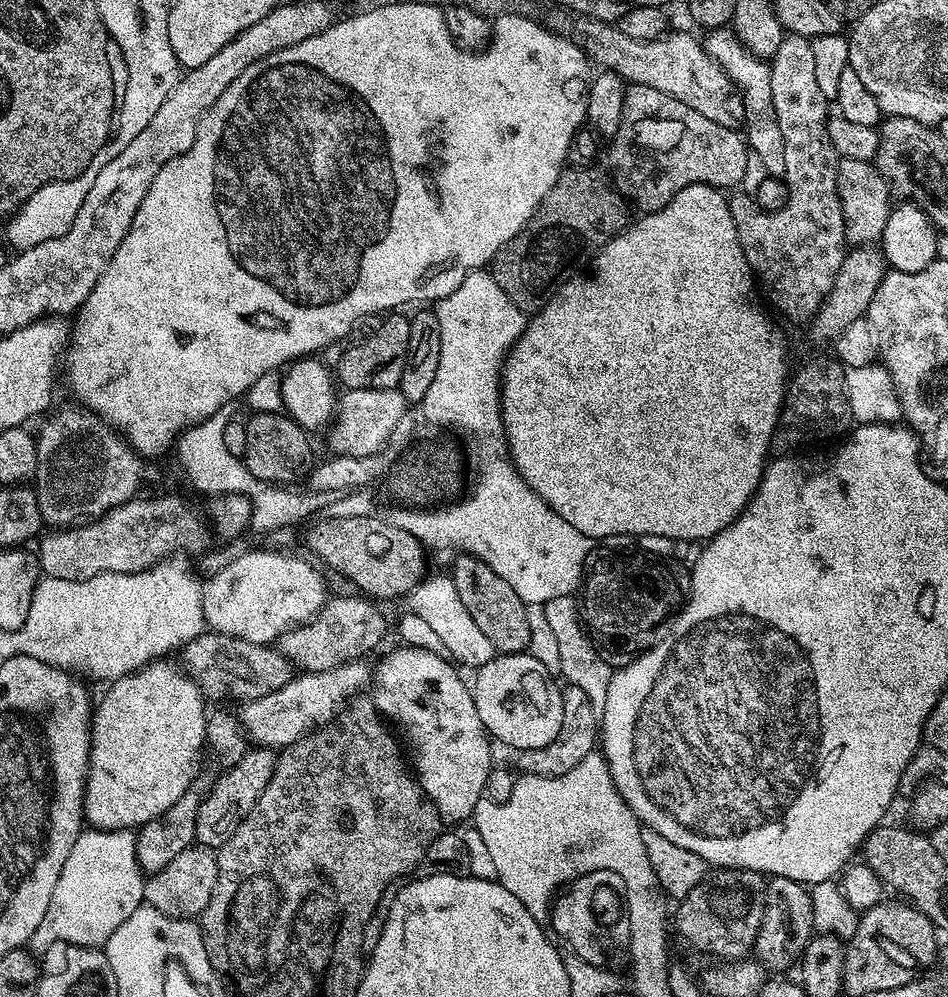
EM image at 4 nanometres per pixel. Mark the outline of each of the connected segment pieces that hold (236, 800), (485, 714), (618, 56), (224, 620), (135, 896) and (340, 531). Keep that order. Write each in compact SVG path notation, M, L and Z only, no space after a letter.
M256 746L245 751L238 763L231 765L216 782L209 796L205 795L200 801L200 813L196 819L196 840L203 847L219 850L230 834L237 829L241 821L248 816L250 810L257 804L262 790L273 777L276 769L277 753L270 748Z
M510 652L496 654L490 662L475 669L476 681L471 681L470 687L474 706L478 706L478 718L482 718L482 726L493 741L501 740L508 748L520 748L521 753L538 750L558 736L558 729L562 726L562 698L561 685L556 685L553 673L548 672L546 666L528 652Z
M549 8L545 18L546 27L578 46L593 65L600 64L596 66L616 72L628 84L650 86L650 90L678 98L678 102L690 106L690 110L698 110L698 114L710 118L710 122L718 122L727 128L737 127L738 96L734 85L723 66L690 33L672 30L656 40L639 40L630 38L630 34L626 34L615 23L583 16L571 12L569 8Z
M264 548L257 552L244 552L233 560L231 557L222 566L222 570L208 578L203 585L205 625L213 632L236 636L246 642L272 644L290 629L307 624L316 617L330 596L323 574L315 568L316 564L311 559L308 560L303 560L300 556L287 556L284 552L267 552Z
M131 829L81 831L62 866L46 915L29 940L29 949L35 955L42 956L54 944L103 947L114 931L140 908L145 877L136 854L136 837Z
M374 514L350 518L327 515L315 519L308 527L304 540L313 553L310 554L352 582L359 593L375 601L405 597L423 581L422 574L426 570L424 545L386 518Z

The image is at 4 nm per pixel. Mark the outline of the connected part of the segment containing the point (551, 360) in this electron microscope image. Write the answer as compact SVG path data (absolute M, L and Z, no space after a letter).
M708 184L686 186L682 190L678 190L678 194L674 194L674 198L670 202L666 202L666 206L662 206L662 210L641 215L639 217L641 220L633 219L623 232L619 232L618 235L612 237L610 242L606 242L606 246L602 246L602 250L593 258L587 268L573 276L571 280L567 280L553 296L545 299L543 308L529 319L523 334L518 338L518 342L514 342L514 346L504 359L504 366L500 370L500 413L504 415L504 431L512 465L519 470L520 477L524 479L526 486L530 486L530 490L534 490L534 494L538 494L538 498L542 498L542 502L546 502L546 506L550 506L550 510L554 510L554 514L566 518L566 522L570 522L570 526L574 526L574 530L586 534L589 541L604 542L607 541L604 540L607 536L637 538L642 535L661 535L663 538L670 538L677 542L683 542L683 540L711 541L713 536L719 536L722 530L726 530L726 526L733 524L743 514L745 508L752 503L752 496L758 490L760 479L764 477L766 465L770 460L768 452L773 451L772 435L776 433L776 427L780 421L780 411L784 408L786 385L790 379L788 344L784 341L779 326L764 313L763 306L756 301L758 284L740 245L741 229L738 224L736 228L732 208L724 196L727 195L721 189L711 188Z

